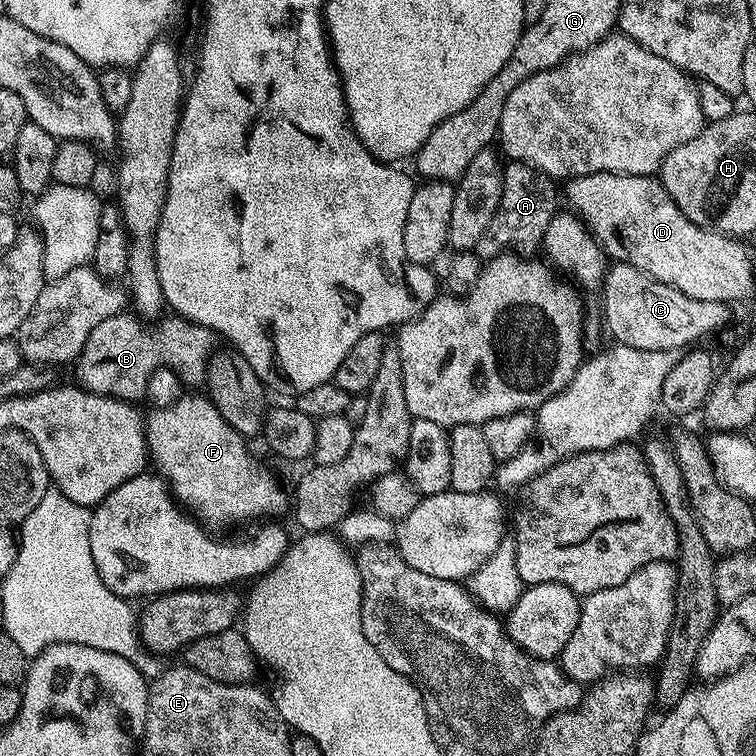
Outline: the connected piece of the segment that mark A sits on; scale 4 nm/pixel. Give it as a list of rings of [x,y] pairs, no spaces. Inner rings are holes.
[[[509,161],[504,167],[502,198],[499,199],[498,209],[475,242],[472,249],[475,254],[482,260],[489,260],[509,249],[506,248],[509,244],[518,247],[515,249],[522,252],[534,247],[537,249],[543,241],[546,226],[558,211],[553,185],[555,183],[551,179],[545,178],[528,164]]]

